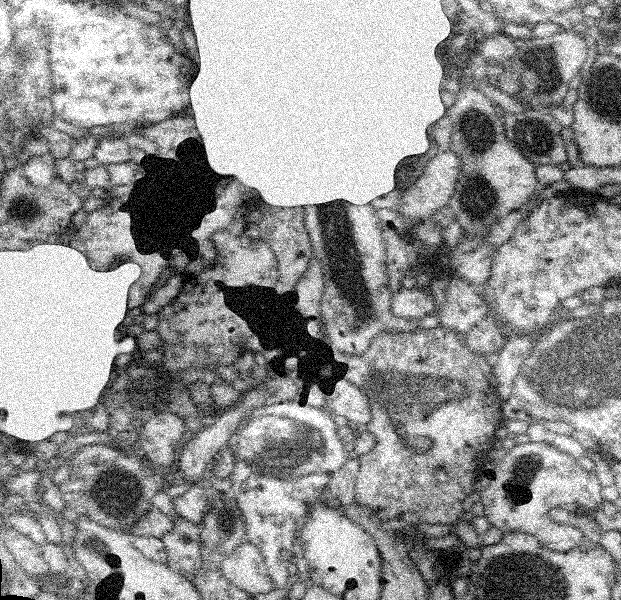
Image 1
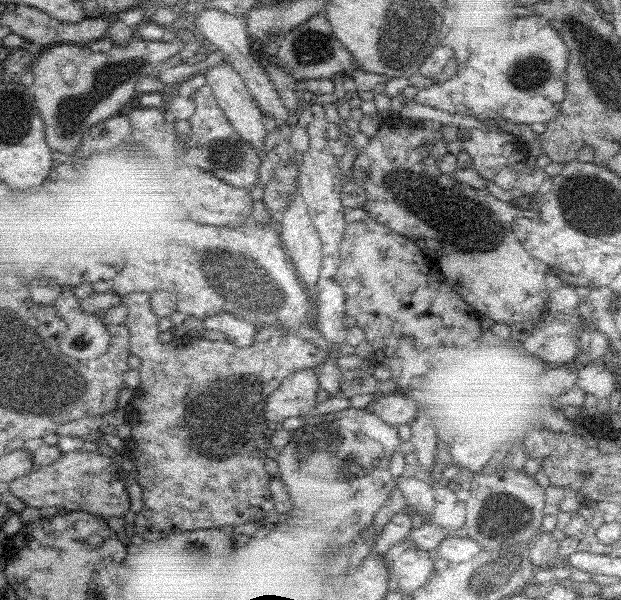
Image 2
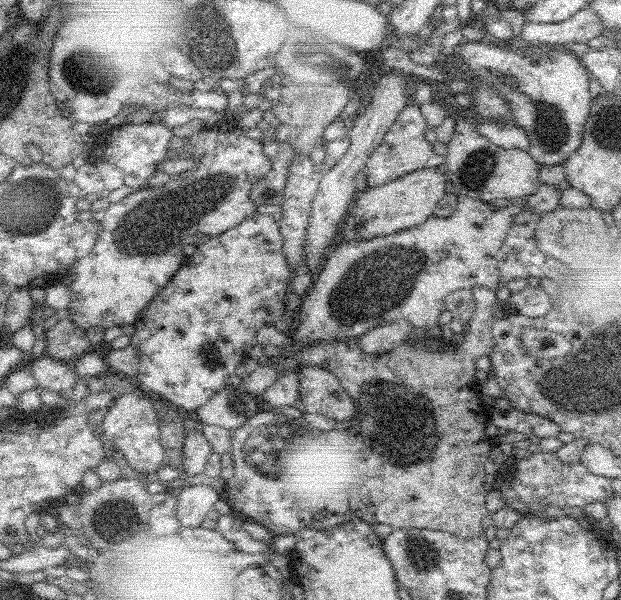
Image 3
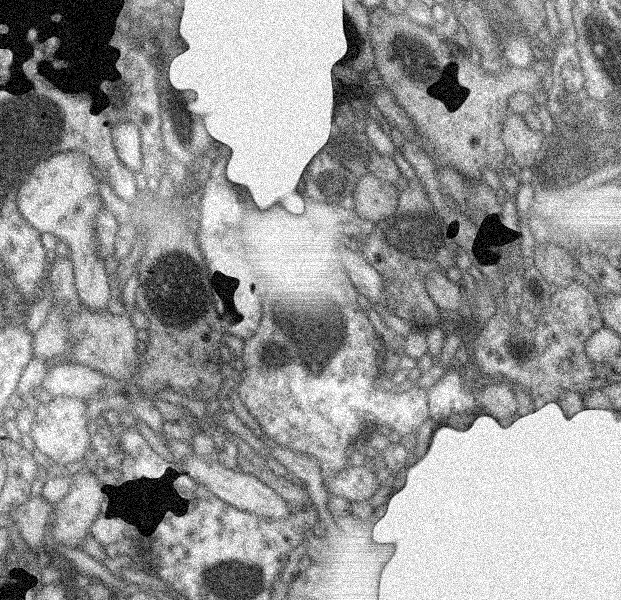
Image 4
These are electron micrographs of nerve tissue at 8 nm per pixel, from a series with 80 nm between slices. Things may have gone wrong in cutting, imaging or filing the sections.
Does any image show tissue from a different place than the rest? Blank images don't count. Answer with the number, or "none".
4

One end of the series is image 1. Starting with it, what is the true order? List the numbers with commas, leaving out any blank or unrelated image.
1, 2, 3

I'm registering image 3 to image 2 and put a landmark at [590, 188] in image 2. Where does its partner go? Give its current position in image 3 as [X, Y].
[30, 188]

